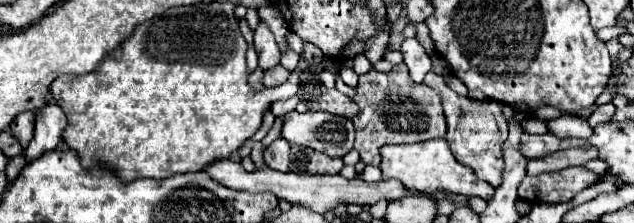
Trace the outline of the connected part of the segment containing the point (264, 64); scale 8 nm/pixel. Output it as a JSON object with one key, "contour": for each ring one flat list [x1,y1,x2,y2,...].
{"contour":[[259,24,259,28,255,30,255,52,259,56,259,68,261,70,269,70,273,66,279,64,279,58,281,58,281,52,277,48,277,42,271,34,271,30,267,28,267,24]]}

